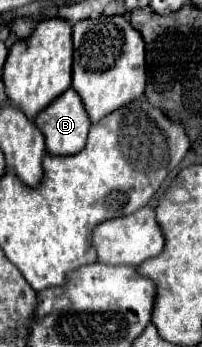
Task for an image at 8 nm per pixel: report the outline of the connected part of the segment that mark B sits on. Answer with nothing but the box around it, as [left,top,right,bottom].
[35,89,91,157]

